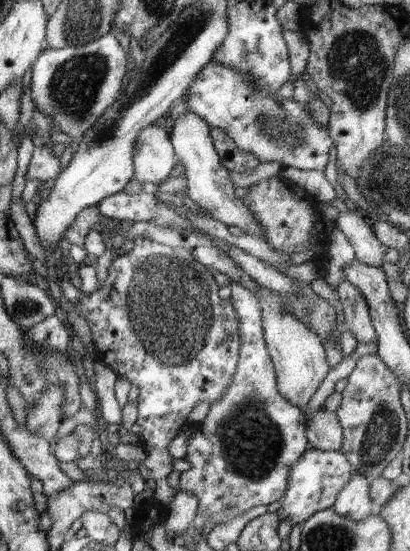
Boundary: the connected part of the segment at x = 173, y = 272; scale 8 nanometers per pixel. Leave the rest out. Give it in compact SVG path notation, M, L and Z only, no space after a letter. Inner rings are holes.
M141 236L133 240L136 241L134 242L133 249L123 257L117 257L112 260L111 266L108 268L107 279L93 293L89 295L82 294L71 282L69 283L69 277L63 277L63 283L61 283L60 288L63 292L62 295L67 298L67 301L71 305L74 305L76 311L88 321L88 325L92 331L97 358L107 365L107 367L110 367L119 379L127 379L131 385L139 388L139 396L136 403L138 407L136 423L143 429L139 437L141 439L141 445L147 453L147 457L138 463L136 469L141 474L141 477L155 481L153 500L156 503L167 506L171 503L173 496L176 495L176 491L167 482L167 475L172 471L171 461L174 458L167 451L167 446L176 435L179 435L181 425L188 422L190 411L195 407L196 403L199 403L199 401L213 403L217 398L224 396L223 392L226 392L229 382L232 380L233 374L236 372L239 364L241 341L240 321L237 319L236 308L232 305L230 298L219 297L219 285L213 278L213 271L203 262L197 261L195 255L190 250L185 248L172 248L166 246L165 241L155 241Z

